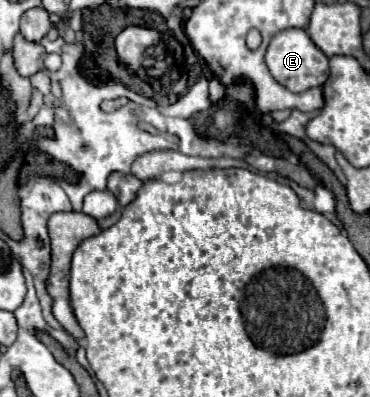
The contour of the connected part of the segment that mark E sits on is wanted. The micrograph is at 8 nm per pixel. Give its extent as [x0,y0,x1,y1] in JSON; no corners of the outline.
[266,28,328,92]

